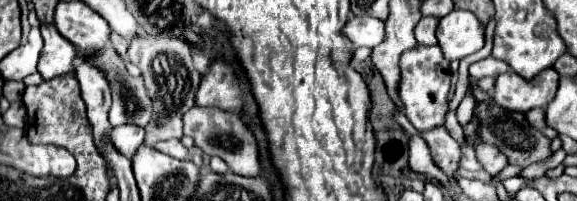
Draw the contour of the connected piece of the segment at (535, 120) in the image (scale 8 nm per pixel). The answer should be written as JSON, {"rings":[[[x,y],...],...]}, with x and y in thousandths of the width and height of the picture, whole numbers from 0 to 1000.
{"rings":[[[927,537],[927,547],[920,547],[920,557],[913,557],[913,597],[917,597],[917,617],[920,627],[927,627],[931,647],[938,647],[948,687],[962,687],[965,677],[965,657],[945,607],[945,547],[941,537]]]}

